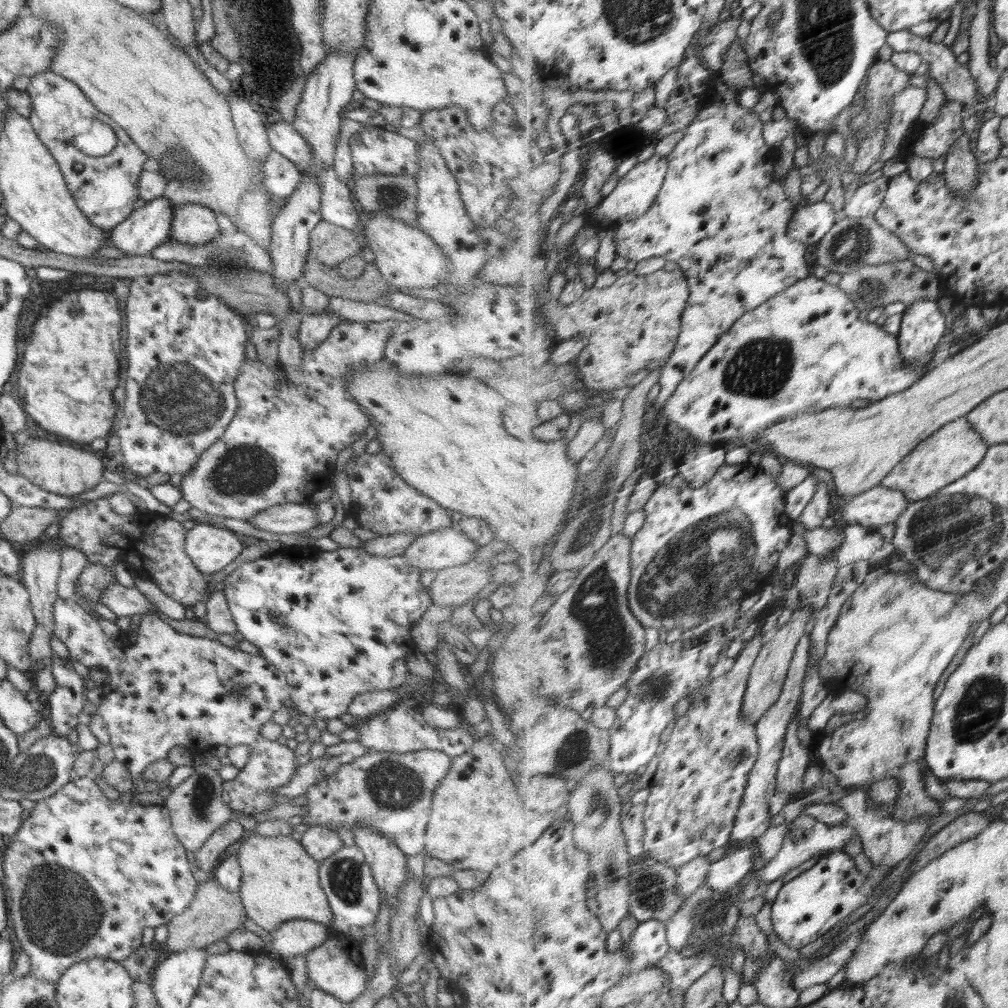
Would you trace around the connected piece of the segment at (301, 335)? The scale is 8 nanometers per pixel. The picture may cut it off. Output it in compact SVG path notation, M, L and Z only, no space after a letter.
M310 313L301 321L298 329L298 340L303 350L313 350L342 322L336 313Z

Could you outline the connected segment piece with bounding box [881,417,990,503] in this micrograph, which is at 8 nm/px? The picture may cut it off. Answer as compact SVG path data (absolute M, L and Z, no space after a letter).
M968 417L955 420L926 439L892 471L882 486L904 491L912 503L938 494L950 484L963 479L983 463L990 445L982 433L974 428Z

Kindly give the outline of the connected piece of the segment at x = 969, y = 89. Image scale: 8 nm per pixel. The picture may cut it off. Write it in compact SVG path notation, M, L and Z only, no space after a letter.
M910 29L891 32L888 36L888 44L893 47L896 52L919 52L924 61L929 62L932 66L932 76L940 82L947 97L952 100L962 101L963 104L970 110L971 114L978 116L978 101L980 101L979 84L974 78L966 58L956 56L952 47L941 42L932 42L930 37L917 36L912 34Z

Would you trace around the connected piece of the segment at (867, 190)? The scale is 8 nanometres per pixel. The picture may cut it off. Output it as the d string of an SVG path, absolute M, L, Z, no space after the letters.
M882 176L862 185L848 197L845 212L848 217L862 218L875 215L883 205L890 187L891 178Z

